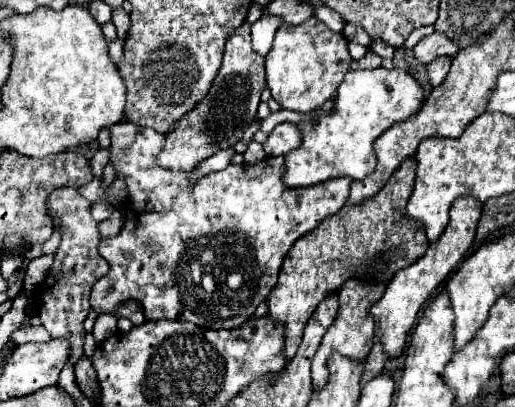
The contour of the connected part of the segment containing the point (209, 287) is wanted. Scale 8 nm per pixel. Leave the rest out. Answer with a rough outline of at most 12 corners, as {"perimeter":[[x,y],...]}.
{"perimeter":[[110,128],[126,222],[92,308],[238,328],[350,178],[286,188],[284,158],[202,176]]}

